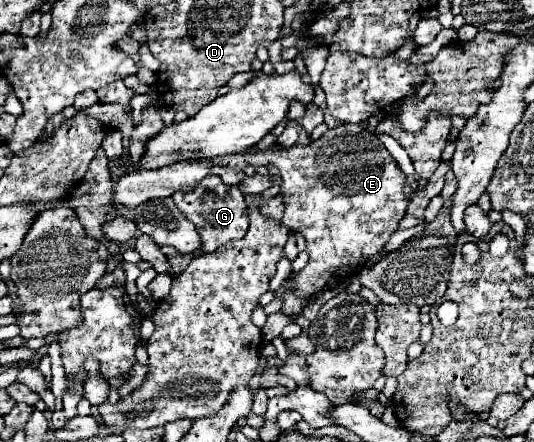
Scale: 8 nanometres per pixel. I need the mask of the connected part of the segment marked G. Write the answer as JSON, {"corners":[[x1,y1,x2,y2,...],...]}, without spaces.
{"corners":[[217,175,205,177,189,193,173,193,173,199,175,199,175,205,189,217,189,221,197,227,197,231,201,235,203,249,197,251,195,255,211,253,217,247,221,247,223,243,241,239,247,233,249,219,247,219,247,207,245,207,243,193,235,185,225,185,221,181,221,177,217,177]]}

